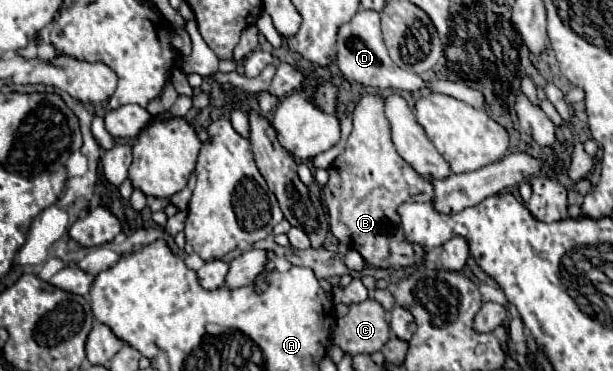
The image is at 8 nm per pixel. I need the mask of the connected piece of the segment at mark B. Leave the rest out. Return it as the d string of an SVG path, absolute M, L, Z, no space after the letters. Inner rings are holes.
M364 94L358 100L346 150L332 162L328 174L330 180L328 186L322 188L322 196L330 216L330 230L338 242L358 250L362 258L376 268L406 268L424 256L422 246L406 242L396 210L404 202L432 202L432 184L420 174L414 174L414 168L394 150L390 124L384 116L384 100L380 96Z

